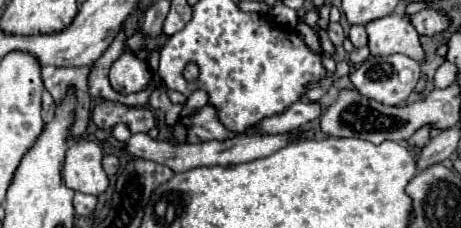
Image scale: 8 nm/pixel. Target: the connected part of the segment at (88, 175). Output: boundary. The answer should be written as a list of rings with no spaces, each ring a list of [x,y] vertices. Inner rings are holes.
[[[84,139],[74,141],[66,153],[66,163],[62,171],[66,187],[90,195],[104,193],[110,183],[100,161],[102,149],[96,143]]]

